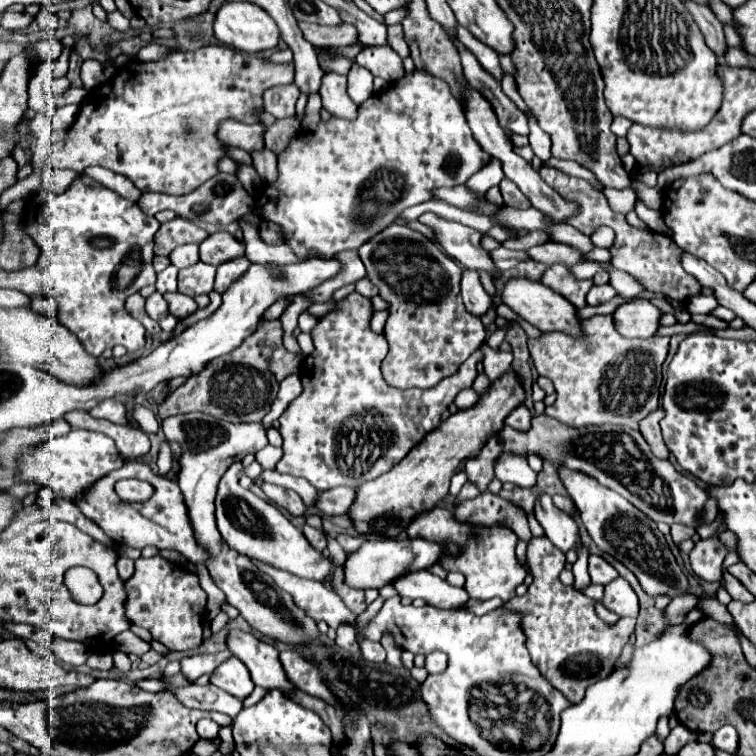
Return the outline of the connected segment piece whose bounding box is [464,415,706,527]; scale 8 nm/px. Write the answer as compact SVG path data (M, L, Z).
M548 415L534 417L532 427L528 431L510 429L506 425L498 435L488 439L488 443L474 459L466 461L464 471L468 475L468 481L476 483L480 491L486 491L488 483L494 479L494 465L502 453L514 453L522 457L534 453L542 461L548 461L554 469L568 467L572 471L580 471L588 477L594 477L600 485L620 493L656 523L684 523L698 527L696 515L706 503L704 493L700 493L700 487L692 479L678 473L668 459L658 459L650 451L640 431L622 425L570 427Z

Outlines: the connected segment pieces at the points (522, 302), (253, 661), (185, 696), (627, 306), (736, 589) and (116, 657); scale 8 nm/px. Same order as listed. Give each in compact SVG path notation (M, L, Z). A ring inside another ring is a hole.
M514 277L514 279L510 279L504 285L504 289L500 293L500 301L504 305L508 305L520 319L528 321L530 325L538 327L540 331L580 333L580 319L576 317L574 305L570 301L564 301L564 297L560 297L560 293L548 289L540 281L532 281L532 279L524 279L524 277Z
M232 631L228 637L228 647L234 651L234 655L250 669L250 677L254 685L264 687L264 689L278 689L286 697L296 689L278 659L278 651L262 643L258 637L252 633L242 633L242 631Z
M190 683L188 687L172 689L172 693L182 701L182 705L190 709L202 709L202 711L218 711L224 715L230 715L232 719L242 711L242 701L232 697L230 693L224 693L222 689L216 689L216 685L196 685Z
M636 299L636 301L624 303L616 309L614 325L622 337L648 339L658 331L662 315L664 315L664 311L660 307L656 307L654 303L650 303L646 299Z
M724 573L724 579L726 579L726 591L732 595L732 599L744 601L744 603L754 601L752 593L748 593L748 591L744 589L744 585L740 585L740 583L736 581L736 577L732 577L730 573Z
M116 651L113 654L114 668L120 670L121 672L128 672L131 669L132 662L128 655L122 653L121 651Z

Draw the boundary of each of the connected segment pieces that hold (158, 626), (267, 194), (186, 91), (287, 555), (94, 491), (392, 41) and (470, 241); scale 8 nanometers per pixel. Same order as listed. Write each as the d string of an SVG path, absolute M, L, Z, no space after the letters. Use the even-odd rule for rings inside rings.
M156 555L150 559L140 557L136 561L136 573L124 583L126 589L126 617L132 625L144 627L152 633L152 637L156 641L160 641L164 647L168 647L170 651L180 651L180 653L192 653L196 651L204 639L202 639L202 625L204 625L204 615L206 615L206 593L198 583L198 575L188 571L188 569L180 569L174 563L170 563L168 559Z
M414 69L412 73L406 73L402 79L398 79L398 83L392 83L388 91L376 93L366 103L362 103L358 107L356 121L340 121L330 117L326 123L320 121L314 133L298 135L278 157L278 181L276 185L264 187L262 195L258 197L258 207L262 209L264 219L282 227L286 243L300 259L306 259L310 249L316 249L322 259L330 259L338 251L358 249L364 245L364 241L380 233L380 229L392 225L400 211L428 201L432 197L432 189L466 183L490 159L492 157L482 151L482 147L472 137L464 111L460 109L458 99L452 95L450 85L428 71ZM382 169L390 173L398 171L402 179L400 193L392 203L374 205L374 213L364 213L360 205L362 191L376 185L376 175Z
M206 45L192 53L172 51L156 61L132 59L120 69L116 69L116 75L108 83L94 89L90 93L90 101L88 95L82 99L74 123L64 133L64 141L54 143L50 147L46 165L58 169L72 169L78 173L82 173L90 165L100 165L128 177L142 193L156 191L168 195L184 195L208 181L210 177L218 175L216 165L222 157L226 157L226 145L216 137L220 123L224 119L234 119L240 123L258 123L254 111L264 107L264 91L292 81L292 61L272 63L266 57L240 53L224 45Z
M240 463L232 465L232 469L228 469L220 479L216 494L216 523L218 523L218 529L224 537L224 541L228 543L228 547L238 551L240 555L246 555L250 559L262 561L262 563L272 565L276 569L288 571L288 573L292 573L296 577L302 577L302 579L314 579L314 581L330 579L332 591L348 605L348 609L352 609L352 613L356 613L356 615L364 613L366 611L364 591L350 589L344 583L344 567L334 565L328 557L324 559L322 553L316 551L308 543L304 533L300 529L296 529L278 511L278 507L274 507L272 503L256 497L250 489L242 489L240 483L238 483L238 473L240 471L242 471Z
M126 461L126 465L122 465L120 469L100 477L94 485L90 485L76 501L74 505L90 519L94 521L112 541L120 543L120 545L128 545L128 547L136 547L136 549L144 549L148 545L154 545L158 549L176 549L180 551L190 563L204 563L204 551L196 545L196 539L192 539L192 527L188 521L188 511L184 505L184 497L180 493L180 487L174 481L168 481L166 477L156 475L146 463L142 461ZM120 479L142 479L148 481L156 491L154 495L144 501L144 503L128 503L122 501L116 491L114 485Z
M390 25L388 27L388 45L400 55L400 57L408 57L410 55L410 49L404 41L404 33L400 29L400 25Z
M424 213L424 215L420 215L418 221L434 231L434 241L438 241L438 245L442 245L444 253L448 257L456 259L462 267L486 269L490 275L498 273L490 261L488 251L484 251L480 245L482 233L478 233L472 227L466 227L462 223L442 219L434 213Z

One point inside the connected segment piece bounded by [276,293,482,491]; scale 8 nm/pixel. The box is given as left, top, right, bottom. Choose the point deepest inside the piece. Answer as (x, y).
(349, 426)

